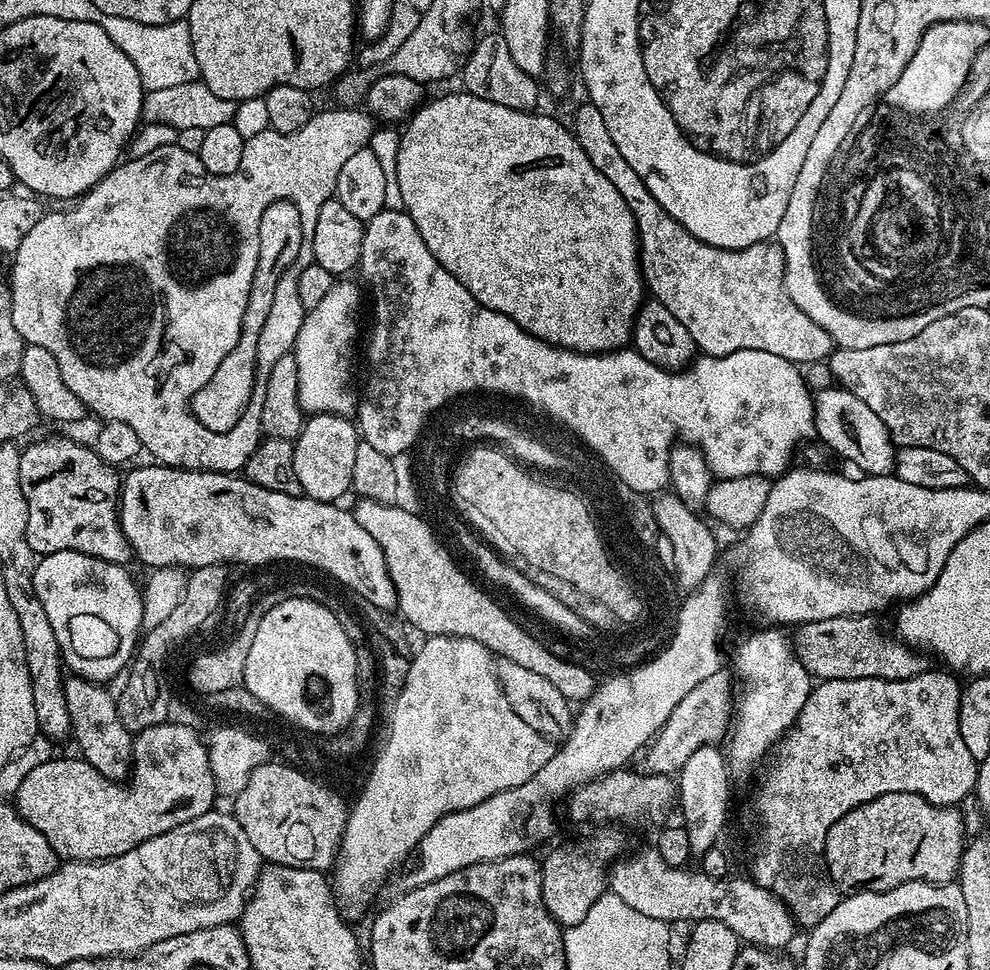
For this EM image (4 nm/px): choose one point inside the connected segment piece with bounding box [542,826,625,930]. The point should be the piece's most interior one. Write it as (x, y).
(572, 879)

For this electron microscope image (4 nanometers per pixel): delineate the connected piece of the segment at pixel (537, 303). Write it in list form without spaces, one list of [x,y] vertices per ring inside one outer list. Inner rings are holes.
[[[463,90],[431,100],[417,108],[407,121],[408,129],[403,129],[400,137],[394,173],[394,188],[400,191],[399,203],[414,226],[418,226],[418,234],[422,234],[422,242],[426,242],[426,250],[430,250],[430,254],[434,254],[434,258],[438,258],[438,262],[446,266],[446,270],[450,270],[450,274],[454,274],[454,278],[458,278],[458,282],[462,282],[462,286],[466,286],[482,306],[498,314],[506,314],[506,318],[518,322],[522,330],[547,344],[568,348],[571,352],[614,352],[625,347],[636,327],[636,314],[646,299],[646,285],[640,271],[636,223],[630,214],[630,206],[622,202],[622,194],[618,194],[618,189],[606,179],[606,174],[594,170],[594,162],[586,158],[586,150],[582,150],[575,135],[552,116],[539,116],[536,110],[510,110],[510,106],[486,102],[486,98],[478,98]]]

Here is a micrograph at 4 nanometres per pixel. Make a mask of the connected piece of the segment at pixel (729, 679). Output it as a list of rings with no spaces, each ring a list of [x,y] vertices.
[[[721,670],[711,674],[710,678],[703,679],[678,702],[654,739],[643,749],[643,771],[654,776],[679,774],[694,750],[704,744],[719,745],[729,735],[733,719],[734,676],[731,671]]]

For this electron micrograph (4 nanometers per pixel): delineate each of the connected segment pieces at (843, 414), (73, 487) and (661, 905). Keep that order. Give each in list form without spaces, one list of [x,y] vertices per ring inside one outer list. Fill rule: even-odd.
[[[831,386],[824,388],[814,396],[816,405],[816,436],[825,449],[837,452],[844,460],[857,464],[861,473],[870,476],[887,476],[896,463],[897,447],[892,442],[891,434],[886,430],[882,418],[862,402],[854,398],[845,388]]]
[[[48,436],[45,440],[36,440],[27,449],[26,447],[20,453],[20,485],[22,486],[22,494],[26,494],[26,510],[28,517],[26,518],[26,542],[30,542],[30,550],[34,550],[37,557],[49,556],[55,552],[62,550],[70,550],[71,552],[81,552],[87,556],[93,556],[99,560],[105,560],[111,564],[127,565],[133,559],[132,547],[128,545],[128,539],[124,536],[124,532],[120,529],[120,514],[118,505],[120,502],[120,485],[122,476],[113,465],[104,464],[102,458],[96,456],[95,451],[91,447],[88,448],[84,444],[79,444],[76,440],[67,440],[64,436]]]
[[[655,846],[644,848],[641,852],[636,852],[633,856],[625,855],[617,859],[610,868],[610,892],[611,895],[622,898],[626,906],[634,906],[638,914],[646,914],[646,918],[658,918],[665,922],[672,920],[688,920],[695,922],[698,920],[713,920],[714,922],[726,922],[730,930],[745,945],[766,948],[769,950],[784,950],[784,947],[792,940],[792,935],[798,931],[796,918],[792,914],[791,908],[787,908],[769,888],[758,886],[755,880],[729,874],[722,878],[710,878],[710,874],[699,870],[693,870],[685,866],[675,868],[667,865],[663,861],[662,854]]]

